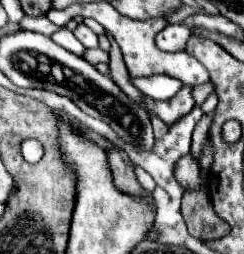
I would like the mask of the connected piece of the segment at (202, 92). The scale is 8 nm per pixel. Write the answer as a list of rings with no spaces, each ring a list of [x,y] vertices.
[[[209,82],[209,84],[194,87],[191,93],[195,104],[201,106],[205,102],[205,98],[207,98],[211,92],[213,92],[213,84]]]

